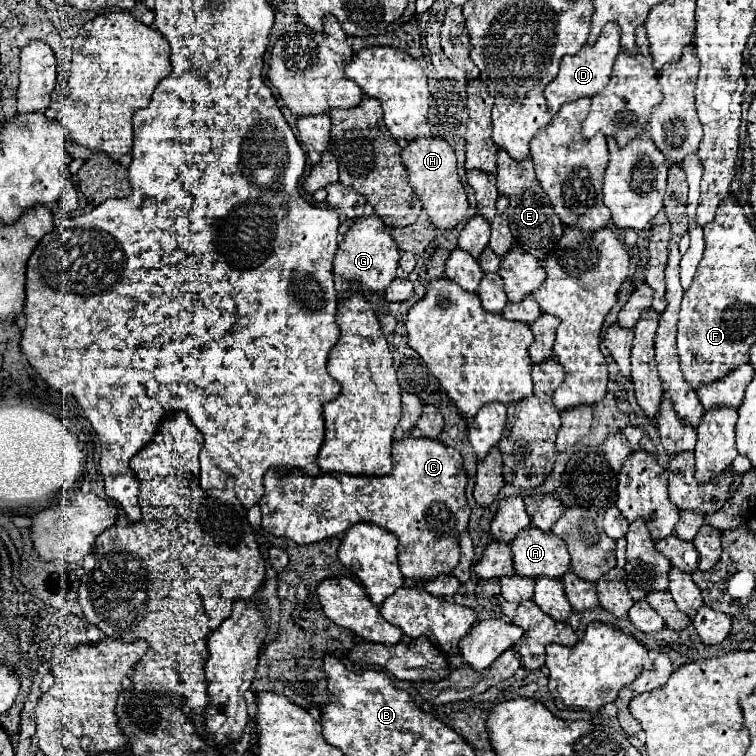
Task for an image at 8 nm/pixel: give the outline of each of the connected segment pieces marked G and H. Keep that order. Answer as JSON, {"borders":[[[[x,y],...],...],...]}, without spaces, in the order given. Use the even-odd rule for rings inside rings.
{"borders":[[[[373,212],[369,216],[359,216],[351,224],[351,228],[343,236],[343,242],[339,244],[339,250],[333,258],[333,272],[349,280],[349,284],[355,284],[369,292],[377,292],[377,290],[385,290],[393,282],[397,262],[399,262],[397,242],[387,232],[383,220]]],[[[417,136],[407,144],[407,148],[403,148],[401,158],[409,170],[409,182],[423,208],[427,210],[431,224],[443,230],[455,228],[465,218],[469,204],[465,188],[457,174],[457,158],[453,148],[439,136]]]]}

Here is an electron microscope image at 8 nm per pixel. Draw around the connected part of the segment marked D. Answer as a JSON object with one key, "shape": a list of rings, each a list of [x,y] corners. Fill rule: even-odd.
{"shape":[[[611,22],[611,24],[605,24],[605,28],[601,30],[601,38],[595,44],[585,44],[577,54],[563,58],[557,78],[545,88],[545,98],[549,102],[549,112],[557,114],[557,110],[565,102],[573,102],[573,100],[579,100],[579,98],[599,94],[599,90],[603,90],[607,86],[609,78],[611,78],[611,68],[615,64],[615,58],[617,58],[619,50],[621,50],[619,26]]]}

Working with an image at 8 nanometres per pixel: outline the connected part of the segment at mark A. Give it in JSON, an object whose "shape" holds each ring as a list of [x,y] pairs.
{"shape":[[[527,526],[511,542],[515,572],[537,578],[561,578],[569,570],[567,544],[553,532],[543,532],[537,526]]]}

